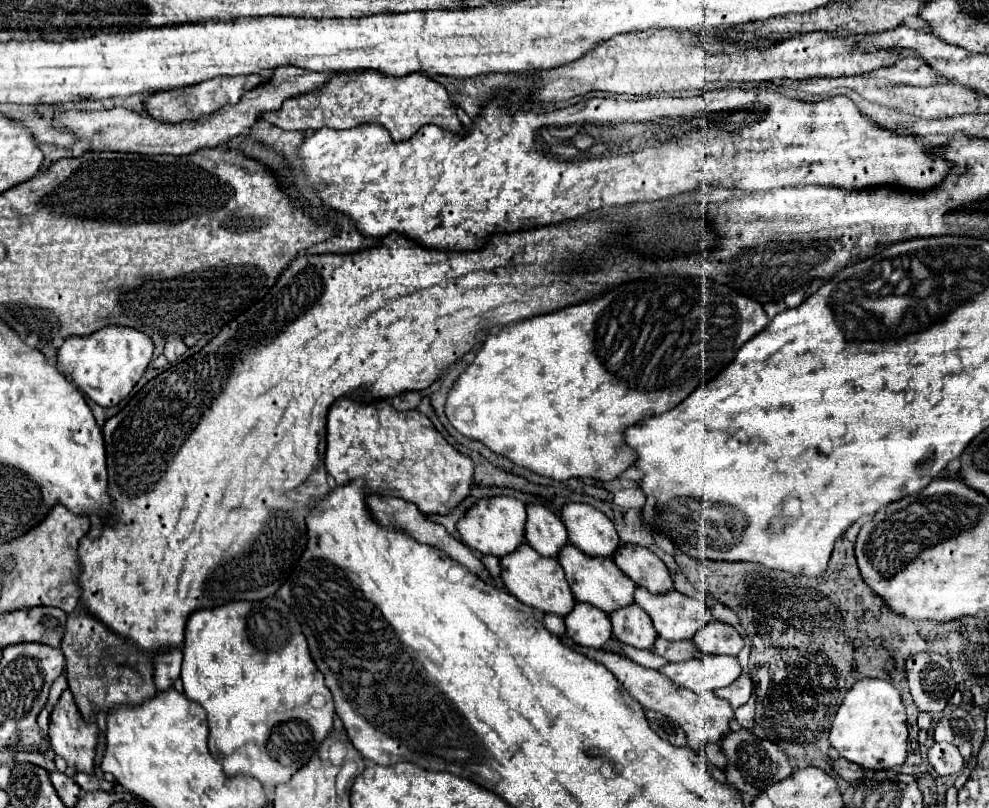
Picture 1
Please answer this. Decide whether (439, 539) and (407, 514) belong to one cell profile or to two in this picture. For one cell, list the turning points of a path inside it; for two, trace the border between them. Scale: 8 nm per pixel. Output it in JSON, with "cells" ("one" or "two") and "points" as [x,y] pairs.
{"cells":"one","points":[[422,528]]}

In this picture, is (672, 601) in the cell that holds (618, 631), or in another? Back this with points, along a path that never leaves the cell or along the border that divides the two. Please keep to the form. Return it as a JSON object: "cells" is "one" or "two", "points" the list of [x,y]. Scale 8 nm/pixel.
{"cells":"two","points":[[635,603],[638,604],[649,615],[649,618],[651,618],[651,620],[653,621],[653,626],[657,631],[658,637]]}

